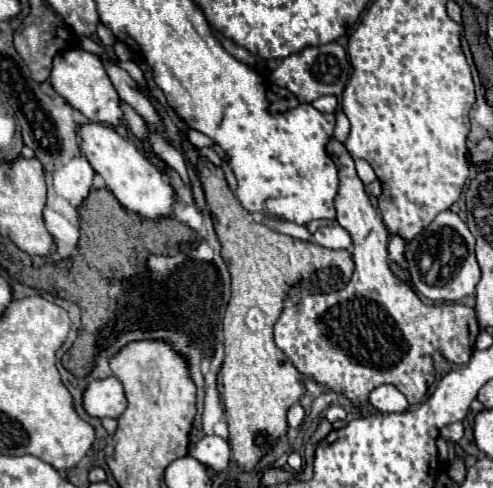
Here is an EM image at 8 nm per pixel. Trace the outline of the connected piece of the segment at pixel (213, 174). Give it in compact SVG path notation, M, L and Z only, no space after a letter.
M202 159L198 171L222 255L232 275L232 297L224 315L226 355L216 379L226 405L230 441L276 441L288 429L288 407L306 393L300 371L274 343L274 323L282 313L286 293L300 277L308 277L308 291L328 287L330 293L342 289L352 277L354 263L346 249L326 249L310 241L298 241L254 221L228 189L222 169L210 161Z

